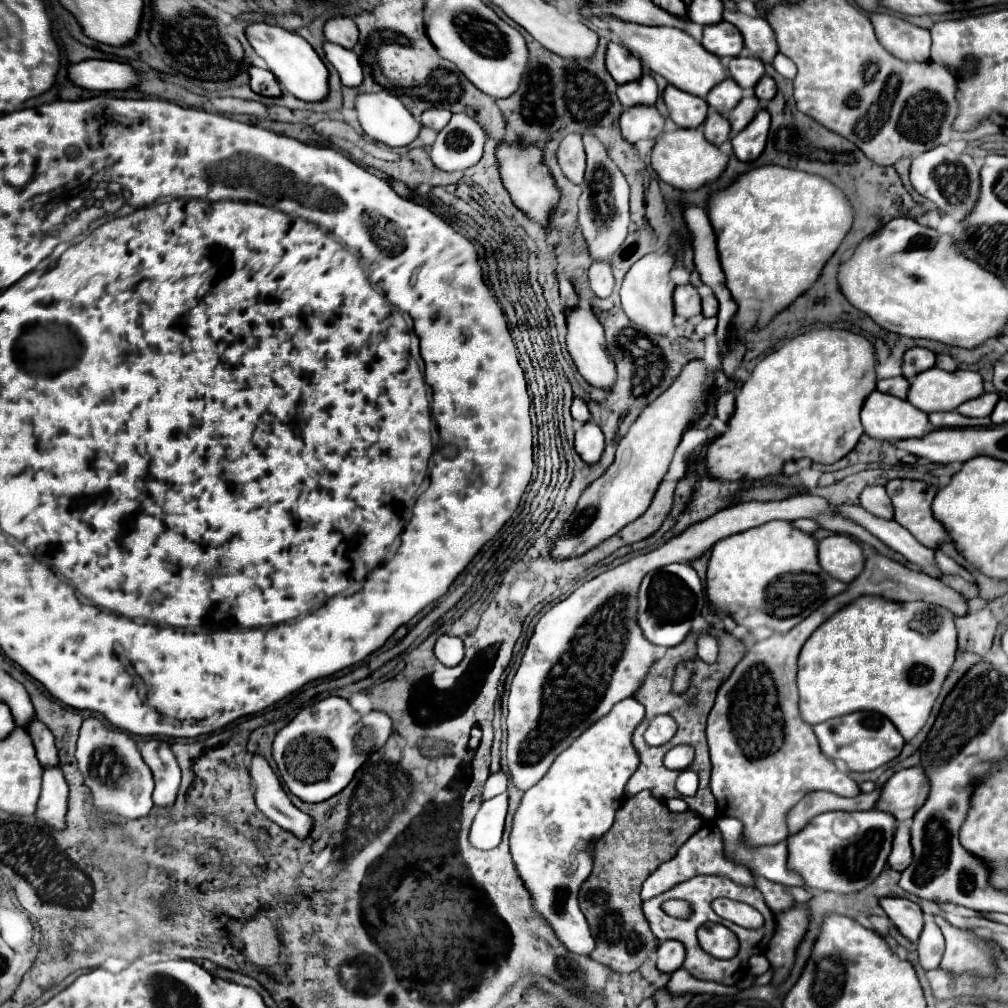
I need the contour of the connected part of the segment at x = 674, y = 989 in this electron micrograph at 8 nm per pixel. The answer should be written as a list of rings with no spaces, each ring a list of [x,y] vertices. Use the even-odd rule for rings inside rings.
[[[678,968],[672,978],[670,978],[665,988],[672,994],[686,994],[690,992],[696,994],[711,995],[728,995],[737,994],[740,989],[737,986],[726,986],[711,981],[698,980],[694,976],[690,976],[690,972],[686,968]]]

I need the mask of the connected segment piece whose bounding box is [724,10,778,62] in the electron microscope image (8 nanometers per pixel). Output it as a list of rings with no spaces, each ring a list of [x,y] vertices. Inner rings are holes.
[[[726,10],[724,20],[734,24],[742,32],[746,48],[750,48],[760,60],[770,62],[774,58],[774,54],[778,52],[778,46],[774,40],[774,32],[770,38],[770,24],[762,16],[748,16],[738,10],[736,12]]]

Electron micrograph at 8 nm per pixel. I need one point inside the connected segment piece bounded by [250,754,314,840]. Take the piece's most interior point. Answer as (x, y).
(270, 797)

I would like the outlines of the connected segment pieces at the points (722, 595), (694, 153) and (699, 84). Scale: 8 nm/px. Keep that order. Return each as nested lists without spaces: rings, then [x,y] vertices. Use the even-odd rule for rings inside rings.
[[[766,522],[762,526],[724,538],[714,544],[708,562],[706,596],[710,602],[710,612],[726,612],[736,624],[742,624],[750,630],[768,626],[776,632],[788,632],[806,616],[810,616],[810,612],[814,612],[824,600],[842,592],[842,588],[846,588],[844,582],[834,580],[818,566],[816,540],[802,530],[796,530],[790,522]]]
[[[674,130],[674,132],[664,132],[654,148],[652,148],[652,168],[664,180],[666,184],[682,190],[682,192],[694,192],[700,190],[702,186],[718,180],[728,166],[728,156],[724,156],[714,144],[710,144],[704,136],[702,130]]]
[[[610,16],[600,18],[608,24],[608,28],[616,34],[622,34],[624,44],[632,54],[638,54],[638,58],[644,62],[646,68],[666,78],[668,84],[676,86],[682,92],[706,98],[706,94],[728,78],[726,68],[718,60],[718,56],[706,52],[698,40],[694,40],[690,34],[686,34],[680,28],[672,26],[640,26],[640,24],[622,24],[620,20],[610,20]]]

